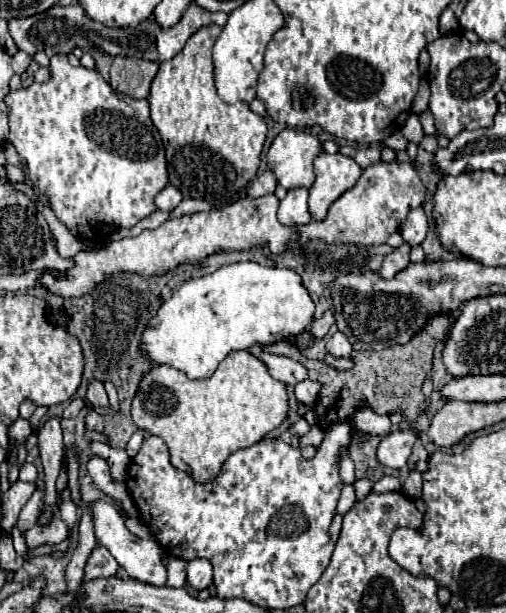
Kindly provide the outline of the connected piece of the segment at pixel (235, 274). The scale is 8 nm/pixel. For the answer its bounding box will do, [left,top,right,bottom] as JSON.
[141,261,315,379]

